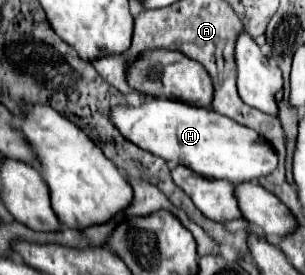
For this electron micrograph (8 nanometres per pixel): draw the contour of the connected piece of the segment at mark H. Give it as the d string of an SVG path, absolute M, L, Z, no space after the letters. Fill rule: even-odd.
M148 97L138 107L112 107L108 119L128 141L138 145L140 149L158 155L164 161L186 165L188 169L204 177L242 183L272 173L278 163L274 149L258 133L208 107L194 107L182 101Z

